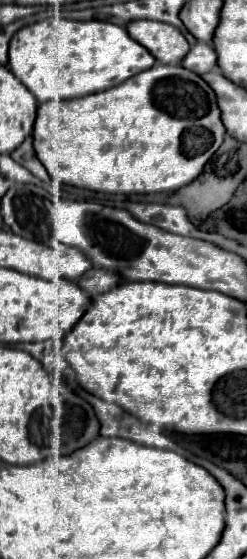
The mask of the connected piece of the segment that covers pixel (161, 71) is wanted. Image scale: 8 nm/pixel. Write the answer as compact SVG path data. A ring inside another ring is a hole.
M154 64L150 70L104 92L72 100L48 100L38 106L32 130L36 156L56 182L108 194L172 192L190 184L220 148L224 134L214 92L198 74L180 64Z

